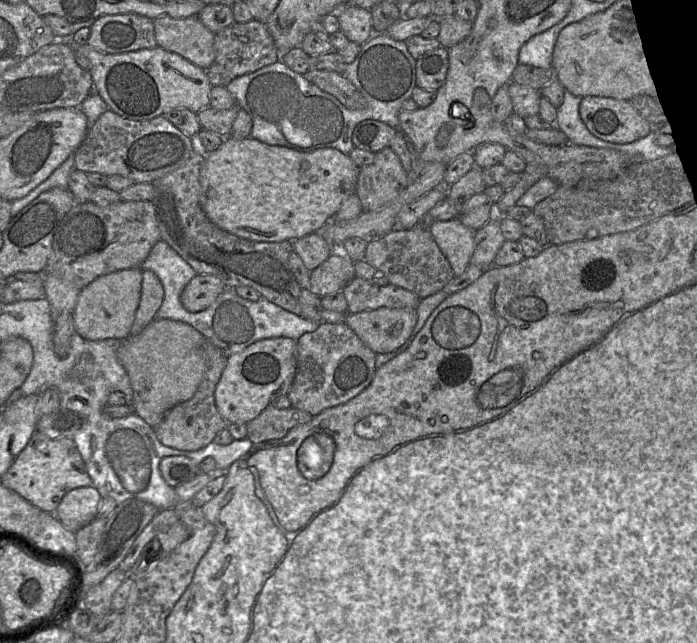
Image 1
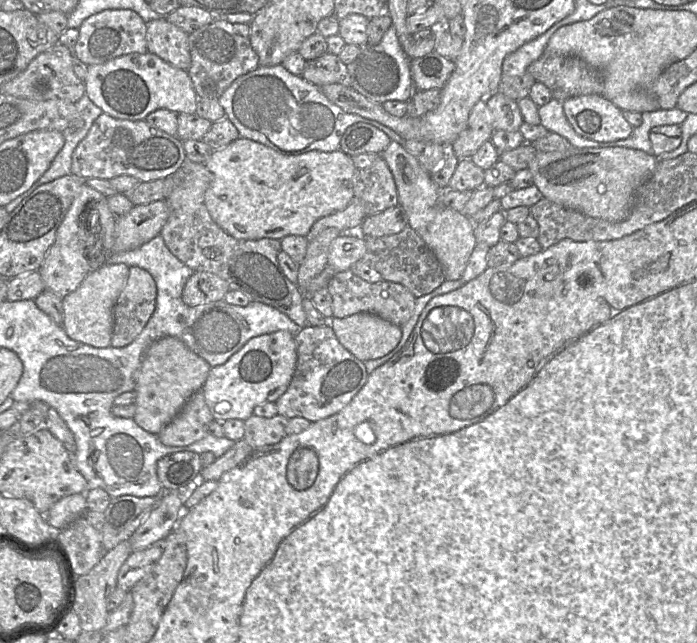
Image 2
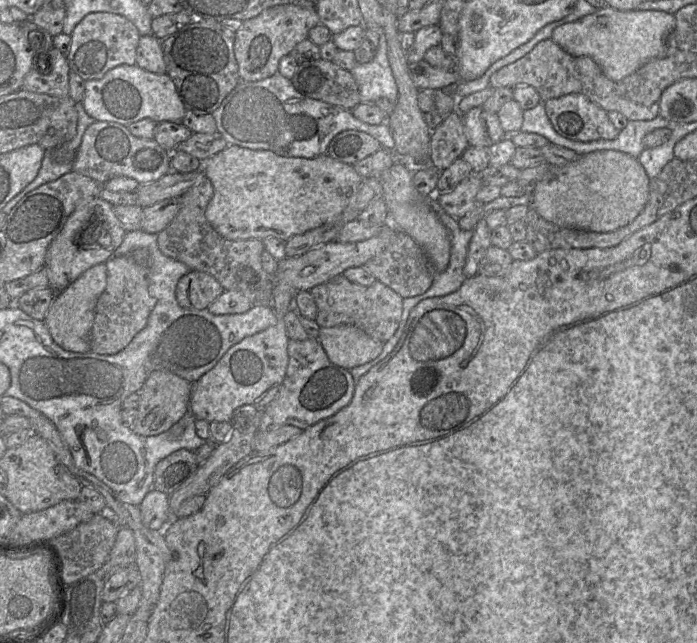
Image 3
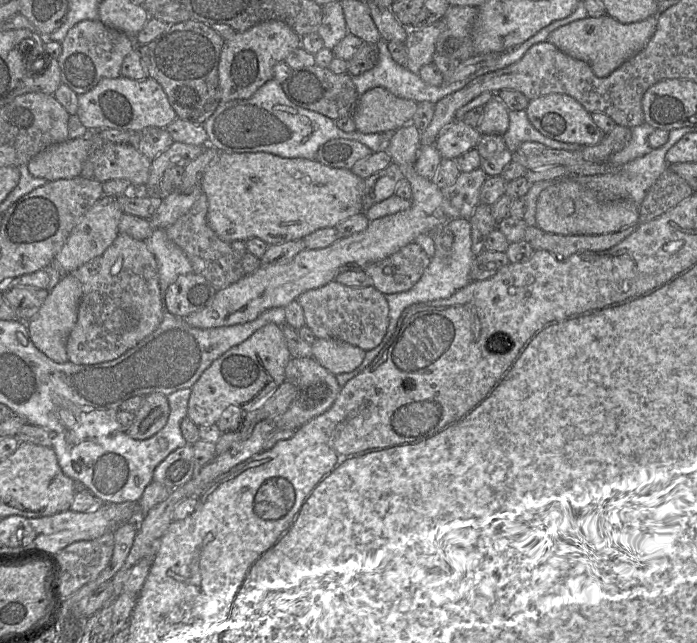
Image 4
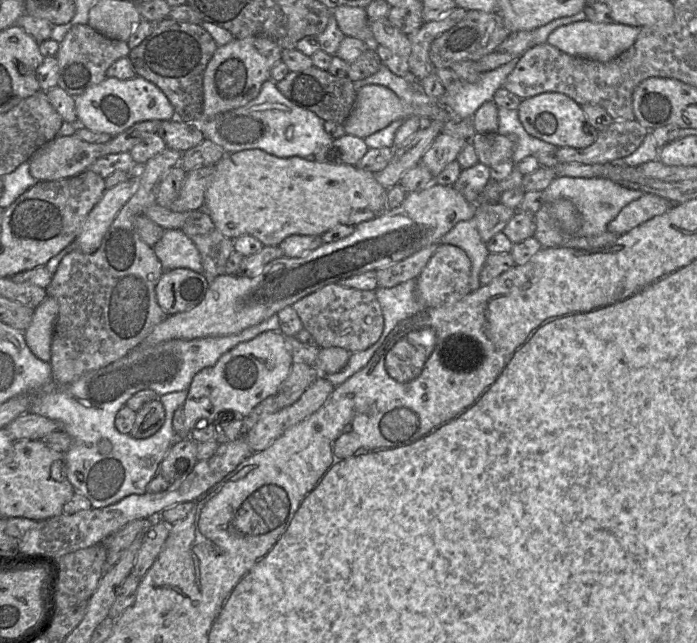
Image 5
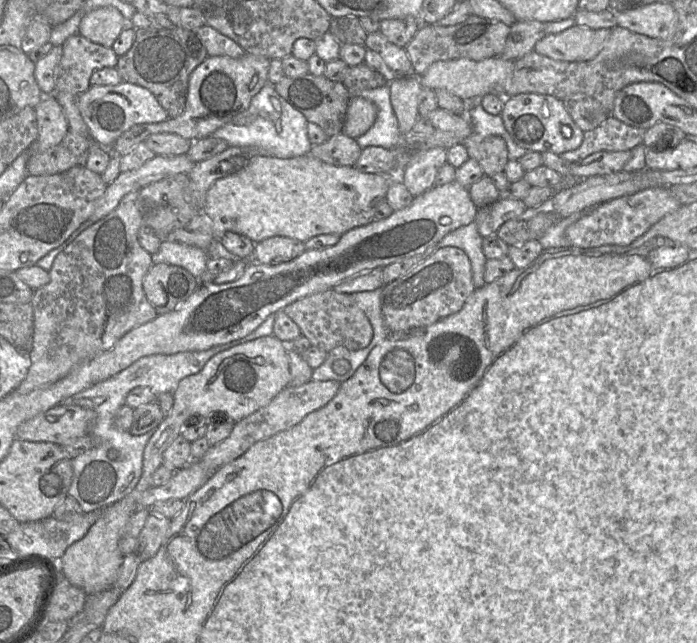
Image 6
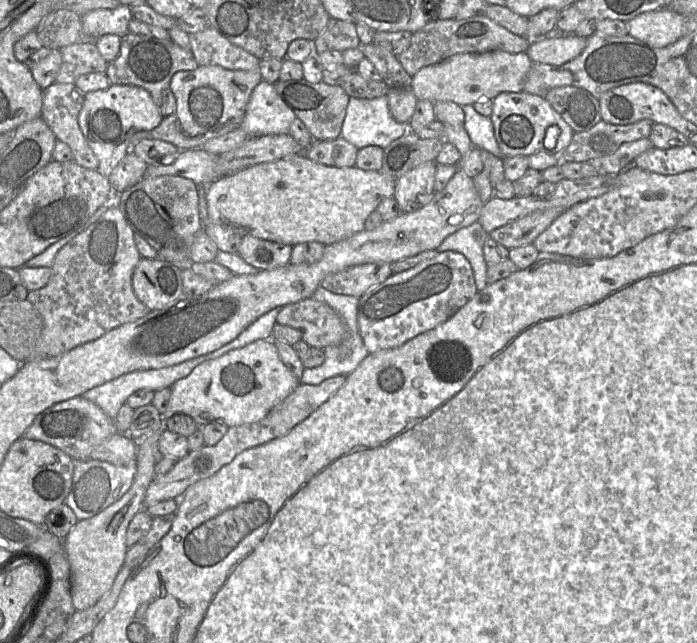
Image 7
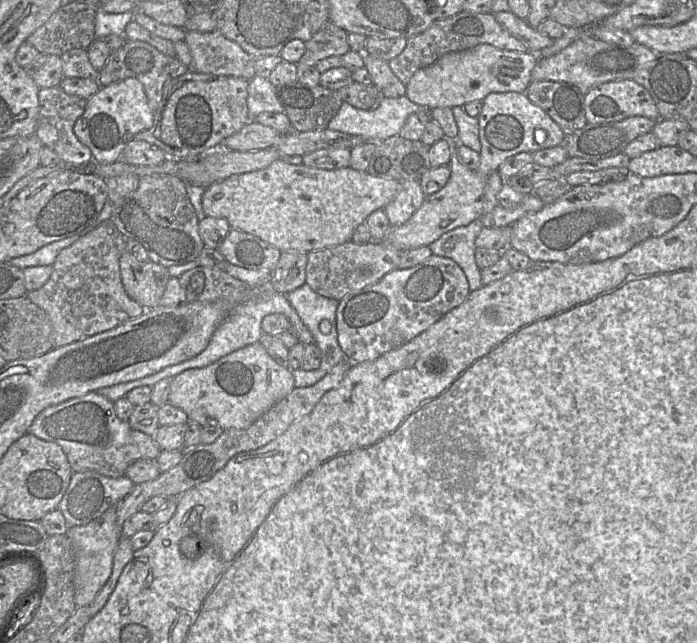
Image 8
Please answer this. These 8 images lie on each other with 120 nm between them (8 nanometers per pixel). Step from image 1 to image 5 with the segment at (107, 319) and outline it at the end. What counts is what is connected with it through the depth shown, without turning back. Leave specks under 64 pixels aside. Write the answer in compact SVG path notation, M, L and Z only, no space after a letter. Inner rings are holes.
M47 296L34 309L31 323L23 332L25 342L32 353L48 363L51 359L51 342L58 311L57 300Z

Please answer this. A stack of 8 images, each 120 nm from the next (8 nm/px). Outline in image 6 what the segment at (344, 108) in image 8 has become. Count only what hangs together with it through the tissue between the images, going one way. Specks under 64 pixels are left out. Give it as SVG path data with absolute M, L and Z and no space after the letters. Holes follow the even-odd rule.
M389 83L374 89L351 91L351 98L353 97L362 97L373 102L377 107L374 124L366 133L355 139L361 149L369 146L393 149L402 135L390 102Z

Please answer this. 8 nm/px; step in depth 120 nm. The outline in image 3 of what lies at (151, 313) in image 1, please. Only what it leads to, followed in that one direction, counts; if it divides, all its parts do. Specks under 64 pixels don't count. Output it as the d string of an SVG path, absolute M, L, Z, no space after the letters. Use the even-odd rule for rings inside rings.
M134 251L126 256L112 256L105 265L107 282L95 306L90 331L90 352L114 355L128 346L146 326L154 299L149 293L148 260L145 252Z

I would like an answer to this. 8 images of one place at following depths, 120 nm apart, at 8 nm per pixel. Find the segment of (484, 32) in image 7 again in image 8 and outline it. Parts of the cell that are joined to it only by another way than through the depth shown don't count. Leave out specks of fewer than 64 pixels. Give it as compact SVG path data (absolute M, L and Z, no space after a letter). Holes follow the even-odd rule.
M462 11L454 16L436 19L423 32L407 38L403 51L395 58L388 61L394 75L405 85L412 76L449 52L458 52L473 48L479 44L490 44L502 50L530 52L528 47L520 40L513 37L490 13L476 13Z

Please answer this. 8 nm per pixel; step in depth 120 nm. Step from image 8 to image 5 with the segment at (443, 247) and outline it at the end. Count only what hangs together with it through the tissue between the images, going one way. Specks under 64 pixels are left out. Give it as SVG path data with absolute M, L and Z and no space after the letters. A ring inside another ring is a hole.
M474 218L457 223L439 240L439 244L450 244L461 248L471 261L469 289L477 290L480 286L480 273L489 254L485 242L479 235Z

